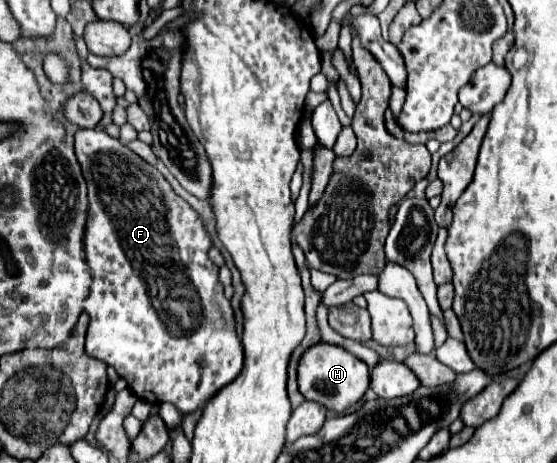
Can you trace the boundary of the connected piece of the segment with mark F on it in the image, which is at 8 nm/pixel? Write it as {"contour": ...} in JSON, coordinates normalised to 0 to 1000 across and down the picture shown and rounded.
{"contour":[[[138,281],[135,328],[138,328],[138,346],[149,363],[149,380],[156,389],[156,406],[160,406],[160,471],[156,471],[149,536],[153,536],[153,562],[167,592],[167,613],[163,613],[163,635],[156,644],[156,665],[153,665],[163,683],[153,756],[160,769],[189,782],[192,790],[203,790],[206,803],[228,825],[228,838],[246,860],[253,860],[268,873],[307,868],[329,894],[350,890],[354,881],[364,881],[379,864],[379,855],[386,855],[397,838],[415,829],[415,821],[422,821],[429,812],[429,803],[436,799],[436,743],[429,739],[422,704],[415,700],[418,670],[415,670],[415,652],[404,648],[404,639],[400,639],[400,618],[393,609],[393,579],[375,562],[375,536],[382,531],[382,523],[368,497],[368,484],[364,484],[361,467],[325,423],[318,423],[311,415],[303,393],[293,384],[293,376],[275,354],[250,341],[239,324],[232,324],[214,302],[199,298],[192,285]]]}

